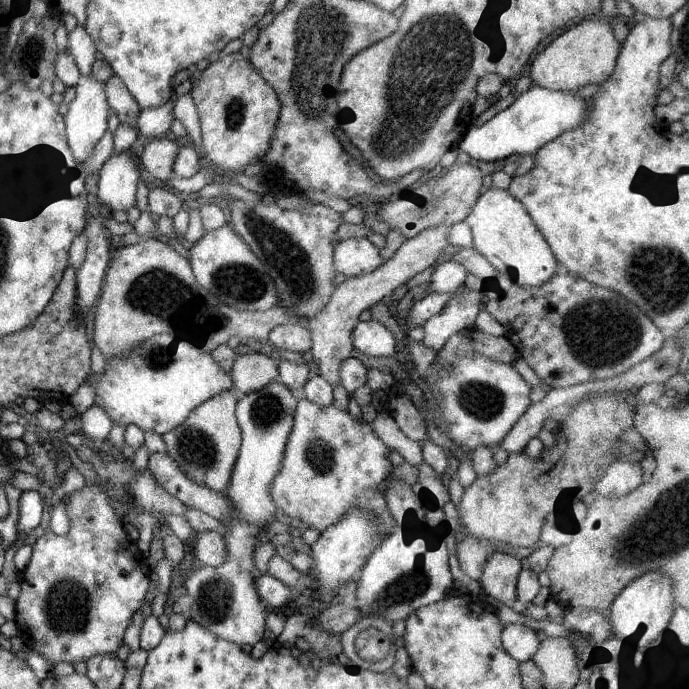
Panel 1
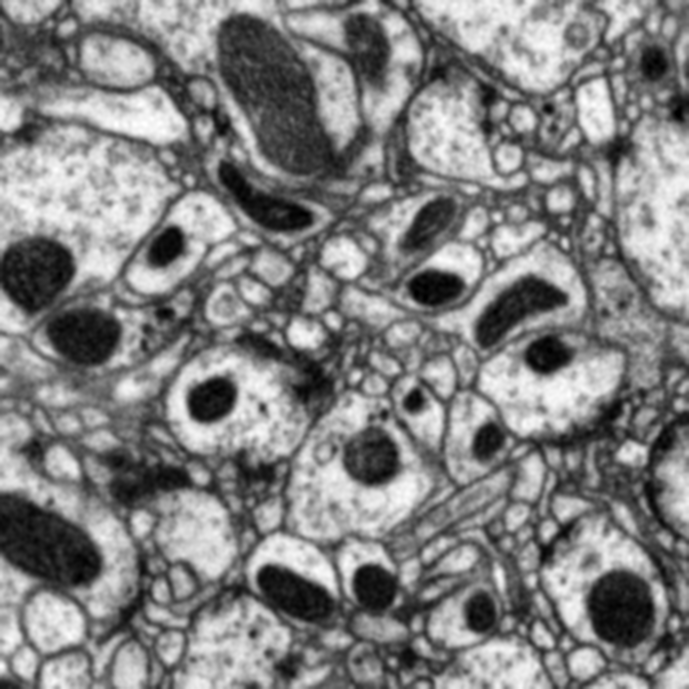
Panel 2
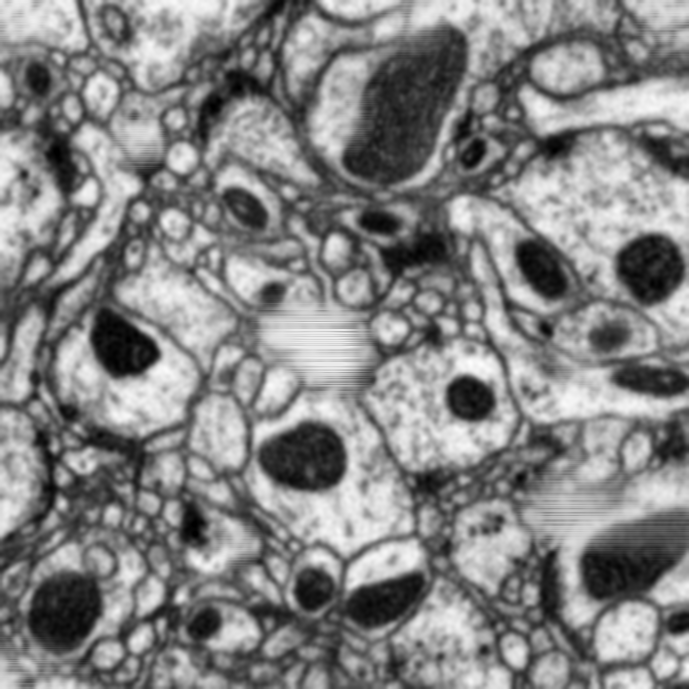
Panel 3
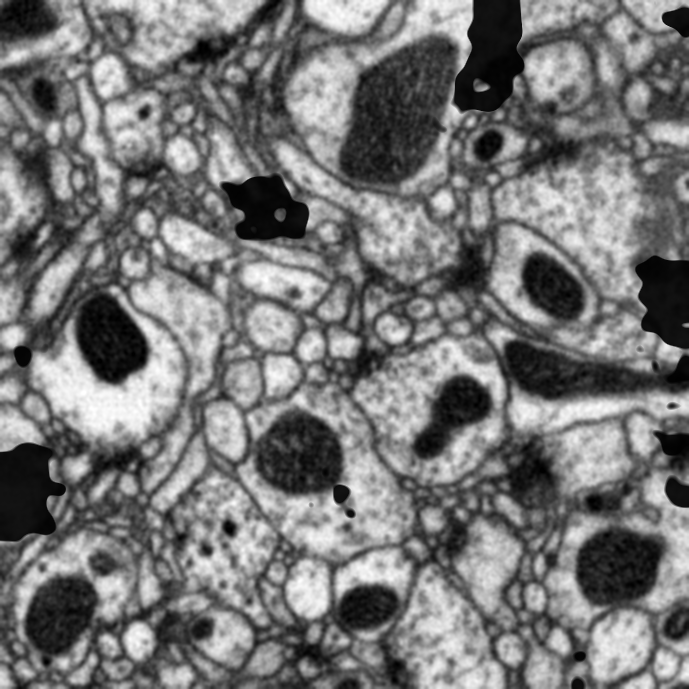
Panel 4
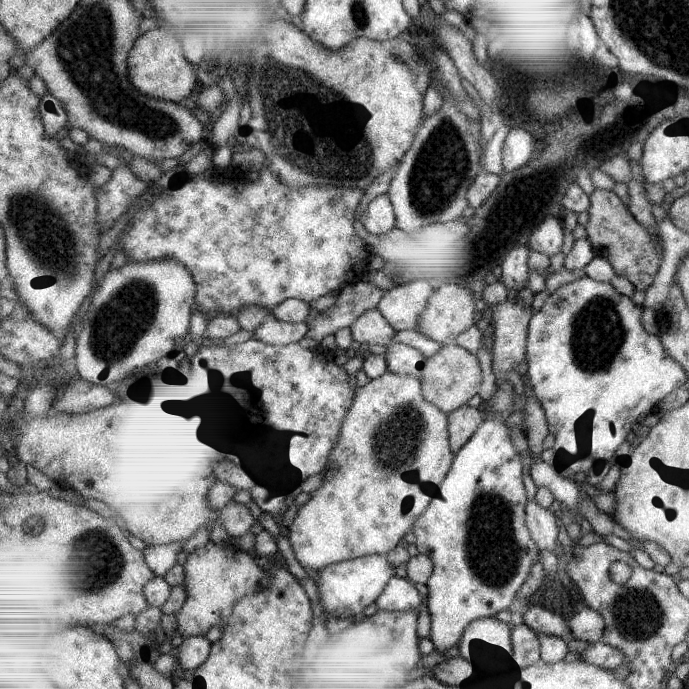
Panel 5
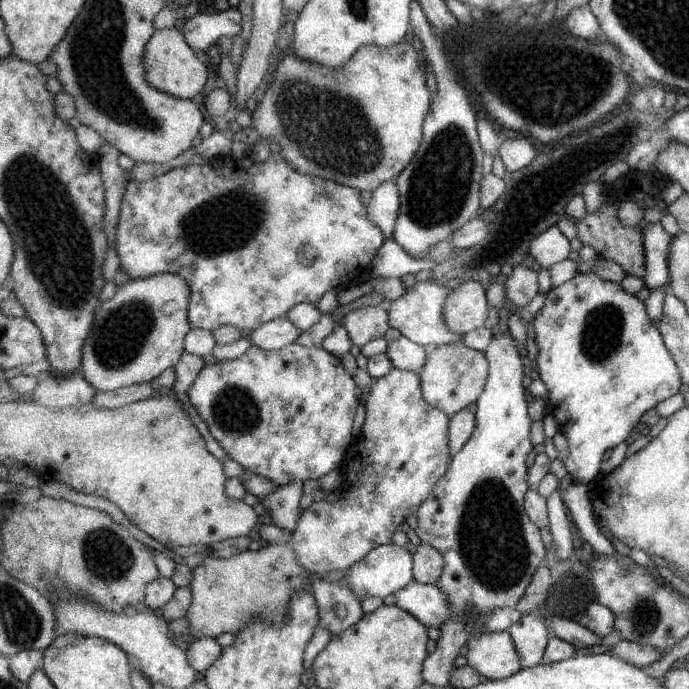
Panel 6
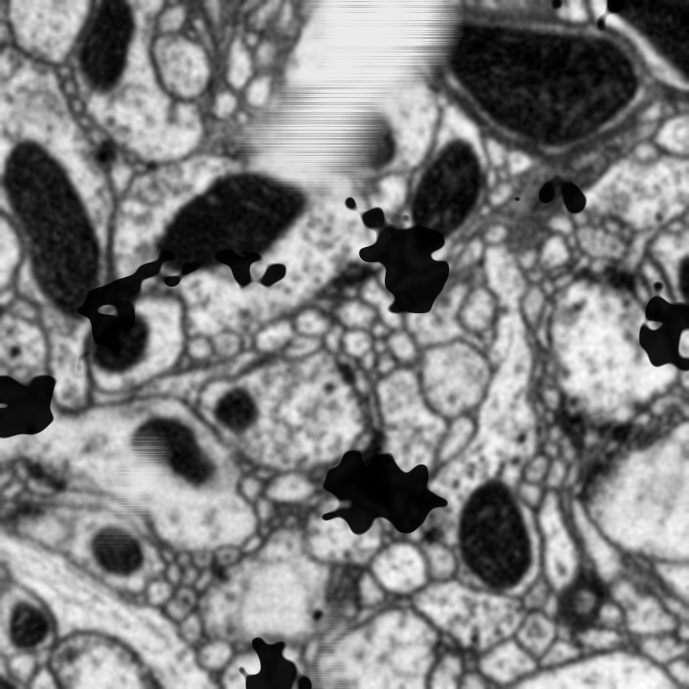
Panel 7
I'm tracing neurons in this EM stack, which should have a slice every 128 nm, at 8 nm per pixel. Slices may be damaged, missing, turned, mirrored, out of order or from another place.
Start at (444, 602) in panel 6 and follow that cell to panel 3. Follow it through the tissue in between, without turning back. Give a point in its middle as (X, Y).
(315, 576)

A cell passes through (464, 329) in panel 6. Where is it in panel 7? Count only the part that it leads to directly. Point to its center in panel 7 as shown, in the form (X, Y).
(477, 314)

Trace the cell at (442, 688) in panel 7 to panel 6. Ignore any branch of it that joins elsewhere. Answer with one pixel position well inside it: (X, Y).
(475, 515)

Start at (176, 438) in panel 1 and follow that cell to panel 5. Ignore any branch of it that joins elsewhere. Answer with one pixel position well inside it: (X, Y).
(464, 423)

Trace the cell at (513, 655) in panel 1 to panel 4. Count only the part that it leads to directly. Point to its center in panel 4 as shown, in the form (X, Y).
(510, 650)

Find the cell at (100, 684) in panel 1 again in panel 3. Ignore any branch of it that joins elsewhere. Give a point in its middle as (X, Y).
(108, 653)

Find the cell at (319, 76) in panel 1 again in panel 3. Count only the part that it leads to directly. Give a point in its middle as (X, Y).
(308, 44)

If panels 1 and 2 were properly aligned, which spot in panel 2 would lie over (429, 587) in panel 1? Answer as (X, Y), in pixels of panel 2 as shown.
(259, 587)

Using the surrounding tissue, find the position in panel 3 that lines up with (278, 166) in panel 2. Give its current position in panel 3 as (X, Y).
(410, 166)

